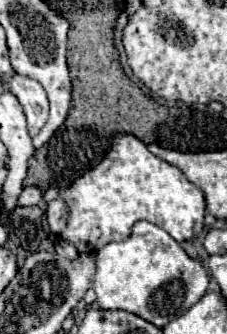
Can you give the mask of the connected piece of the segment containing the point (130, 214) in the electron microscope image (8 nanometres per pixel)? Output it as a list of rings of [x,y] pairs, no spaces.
[[[114,135],[112,149],[102,163],[86,171],[72,187],[48,189],[44,195],[46,201],[56,197],[62,197],[70,207],[68,225],[62,237],[76,245],[80,253],[94,253],[110,241],[130,239],[132,225],[138,221],[150,221],[162,227],[178,243],[190,241],[204,231],[206,201],[202,191],[194,187],[178,167],[152,155],[134,135]]]

